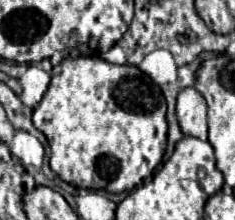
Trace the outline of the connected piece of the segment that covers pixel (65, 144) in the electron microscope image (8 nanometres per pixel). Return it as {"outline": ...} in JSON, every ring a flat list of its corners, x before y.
{"outline":[[65,58,61,64,53,66,51,70,51,84,41,100,41,104,33,110,33,126,37,126,37,130,41,130,49,142,51,148,51,156,49,156,49,166,51,170,67,184,77,186,77,188,89,188,89,190,107,190,107,192,129,192,133,188,137,188,145,178,153,176,153,170,157,168,157,164,163,158,165,146,167,146,167,120,165,120,165,98,161,94,161,88,147,76,143,74,137,66,117,66,117,64,109,64,101,58]]}

